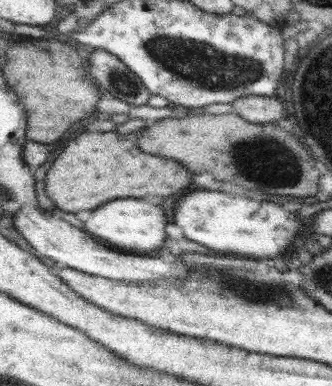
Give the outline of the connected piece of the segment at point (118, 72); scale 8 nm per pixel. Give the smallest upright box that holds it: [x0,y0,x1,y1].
[86,49,149,106]

